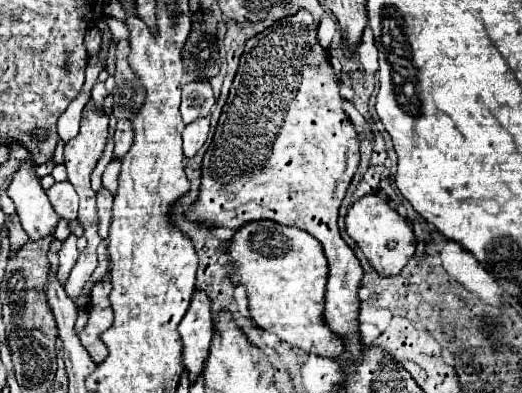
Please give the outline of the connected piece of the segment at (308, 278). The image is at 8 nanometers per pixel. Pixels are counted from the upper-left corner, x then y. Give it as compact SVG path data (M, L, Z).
M254 220L236 230L228 242L228 254L236 264L232 266L234 280L246 288L250 318L260 328L316 356L338 358L342 354L342 340L322 320L328 262L314 236L272 220Z

